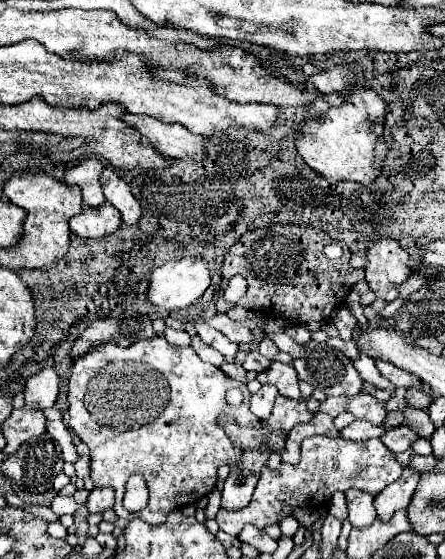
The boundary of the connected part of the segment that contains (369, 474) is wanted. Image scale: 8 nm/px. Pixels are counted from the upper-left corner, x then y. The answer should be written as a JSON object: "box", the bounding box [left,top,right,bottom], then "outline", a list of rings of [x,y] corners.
{"box":[217,435,403,537],"outline":[[[319,435],[307,437],[301,443],[301,459],[297,465],[281,463],[279,469],[275,471],[271,471],[269,467],[263,467],[259,483],[255,485],[251,503],[239,511],[219,509],[217,523],[221,531],[237,537],[247,523],[259,529],[265,529],[267,525],[275,525],[275,523],[279,525],[297,507],[329,503],[335,491],[347,491],[353,487],[369,495],[377,495],[387,485],[397,481],[401,473],[403,473],[403,467],[395,461],[395,455],[379,439],[345,441],[341,437],[335,437],[335,439],[319,437]]]}

